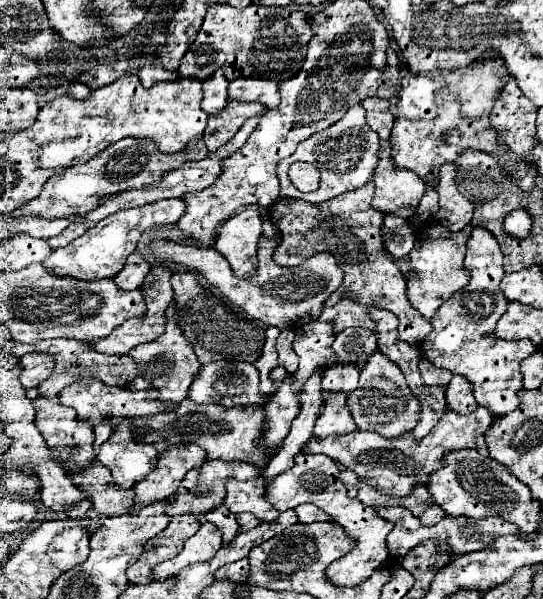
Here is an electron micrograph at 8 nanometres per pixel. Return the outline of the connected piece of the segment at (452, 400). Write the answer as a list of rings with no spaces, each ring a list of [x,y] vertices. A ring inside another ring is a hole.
[[[455,374],[449,386],[445,388],[445,396],[447,396],[447,406],[451,410],[467,414],[477,408],[477,402],[473,398],[473,384],[465,376]]]

